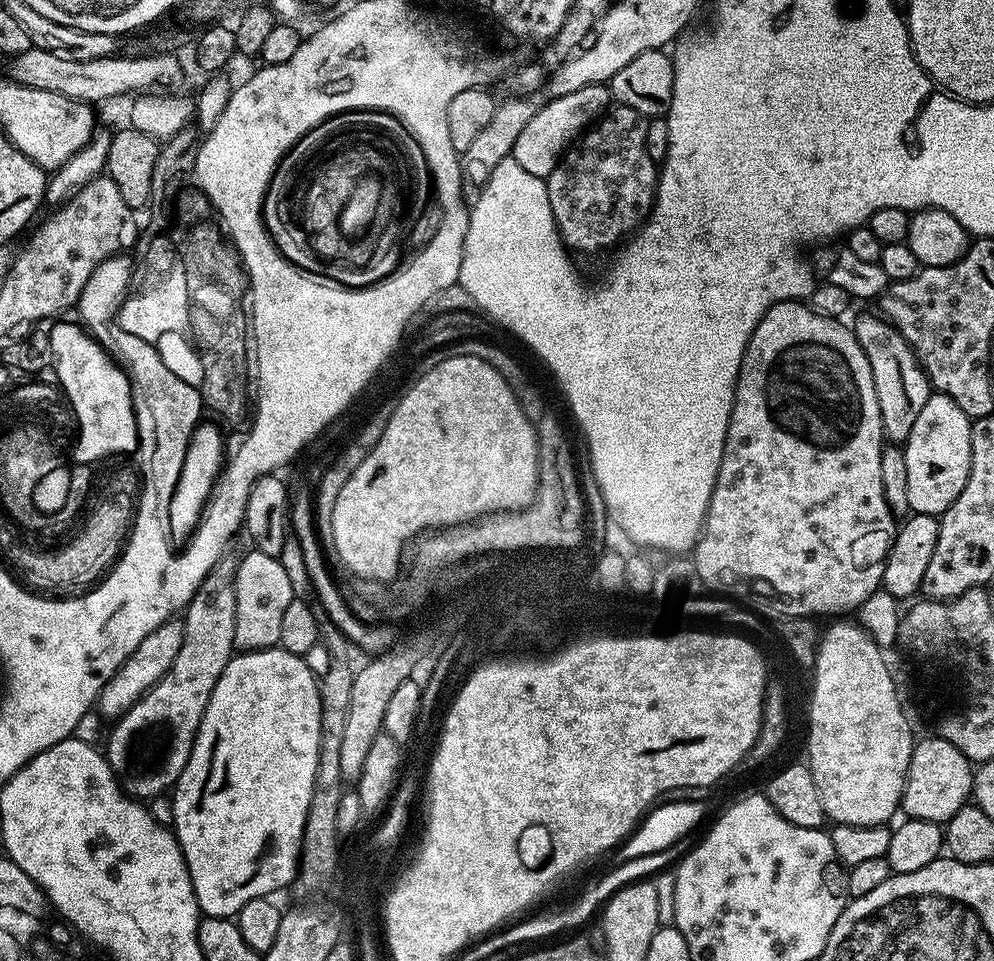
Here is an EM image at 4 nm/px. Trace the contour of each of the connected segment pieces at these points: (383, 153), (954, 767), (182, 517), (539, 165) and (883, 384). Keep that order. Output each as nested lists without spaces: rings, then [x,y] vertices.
[[[380,111],[380,118],[384,120],[344,122],[322,136],[316,127],[303,133],[279,161],[264,198],[264,226],[281,254],[304,271],[349,288],[377,284],[401,267],[400,247],[430,200],[428,163],[418,142],[392,113]]]
[[[932,734],[929,740],[917,739],[904,783],[903,815],[914,820],[943,825],[951,816],[958,814],[961,806],[969,803],[973,775],[972,761],[949,740],[943,740],[938,734]]]
[[[207,422],[197,424],[188,443],[186,462],[182,462],[182,474],[174,478],[176,489],[173,490],[172,497],[169,500],[167,497],[166,500],[166,524],[168,520],[168,528],[172,531],[173,538],[180,540],[179,542],[187,541],[197,531],[202,513],[209,503],[208,495],[216,484],[216,475],[224,464],[224,456],[226,457],[225,433],[220,433],[214,425]]]
[[[595,84],[582,86],[582,90],[574,90],[574,94],[553,96],[547,102],[541,103],[534,118],[526,122],[522,134],[518,134],[518,142],[514,142],[511,155],[511,159],[516,160],[518,166],[522,166],[522,170],[545,178],[558,166],[558,162],[572,147],[577,137],[593,121],[604,115],[609,105],[613,103],[613,98],[608,84]]]
[[[860,316],[854,323],[856,341],[866,354],[866,362],[870,362],[870,374],[874,378],[874,390],[878,394],[878,410],[880,421],[884,427],[884,436],[893,445],[903,445],[910,438],[910,430],[914,430],[914,421],[918,418],[922,406],[926,406],[928,397],[934,389],[928,382],[928,375],[920,365],[920,357],[913,352],[906,338],[883,316]]]

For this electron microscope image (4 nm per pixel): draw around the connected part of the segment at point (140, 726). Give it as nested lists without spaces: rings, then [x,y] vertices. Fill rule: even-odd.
[[[225,558],[217,562],[206,574],[202,586],[188,603],[182,613],[184,633],[182,634],[182,650],[178,650],[178,658],[166,670],[163,678],[149,690],[142,699],[134,702],[130,710],[111,725],[112,733],[108,736],[106,755],[108,765],[120,782],[120,787],[129,796],[147,802],[154,796],[165,795],[175,785],[182,774],[186,762],[190,758],[190,750],[196,741],[202,718],[206,714],[206,706],[210,703],[210,694],[214,694],[214,686],[226,670],[228,661],[234,655],[234,610],[236,609],[236,565],[237,561]]]

